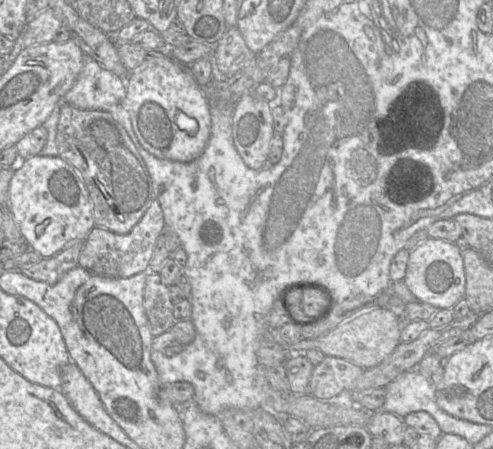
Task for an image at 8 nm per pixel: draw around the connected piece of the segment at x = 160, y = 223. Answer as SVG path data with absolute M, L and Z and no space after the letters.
M153 199L140 221L125 235L116 234L103 227L94 227L84 242L78 266L92 273L113 278L128 278L148 272L157 239L165 229L160 203L157 199Z

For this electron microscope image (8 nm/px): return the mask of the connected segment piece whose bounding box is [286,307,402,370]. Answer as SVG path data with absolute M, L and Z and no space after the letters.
M367 307L342 321L336 328L316 339L302 339L293 346L286 346L289 354L321 350L325 356L345 359L365 370L380 364L401 342L401 324L387 307Z

